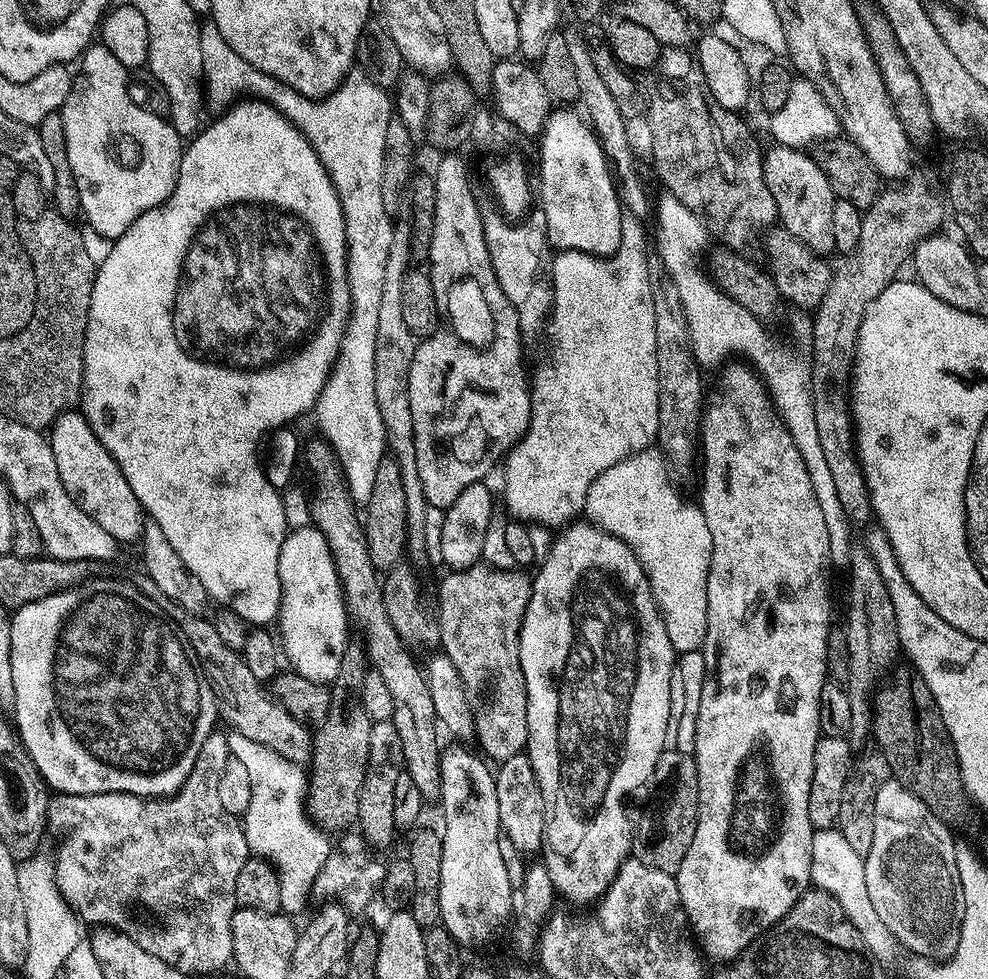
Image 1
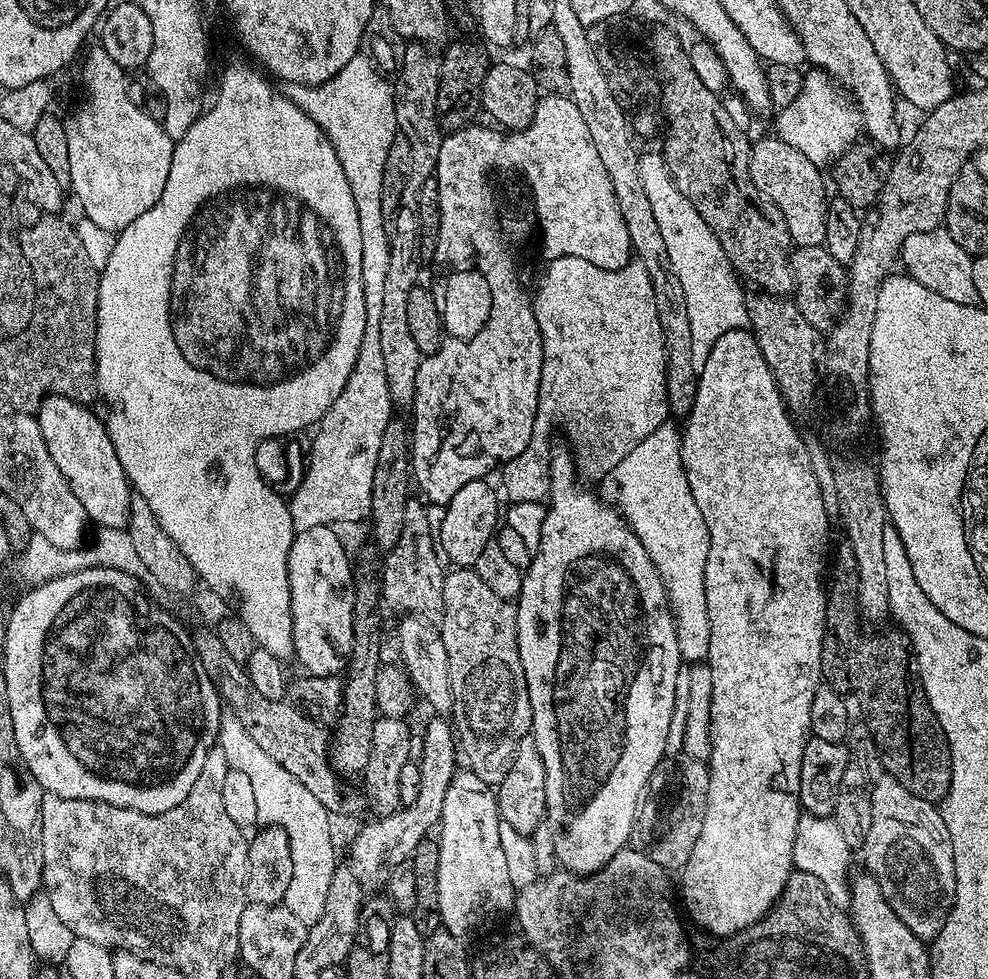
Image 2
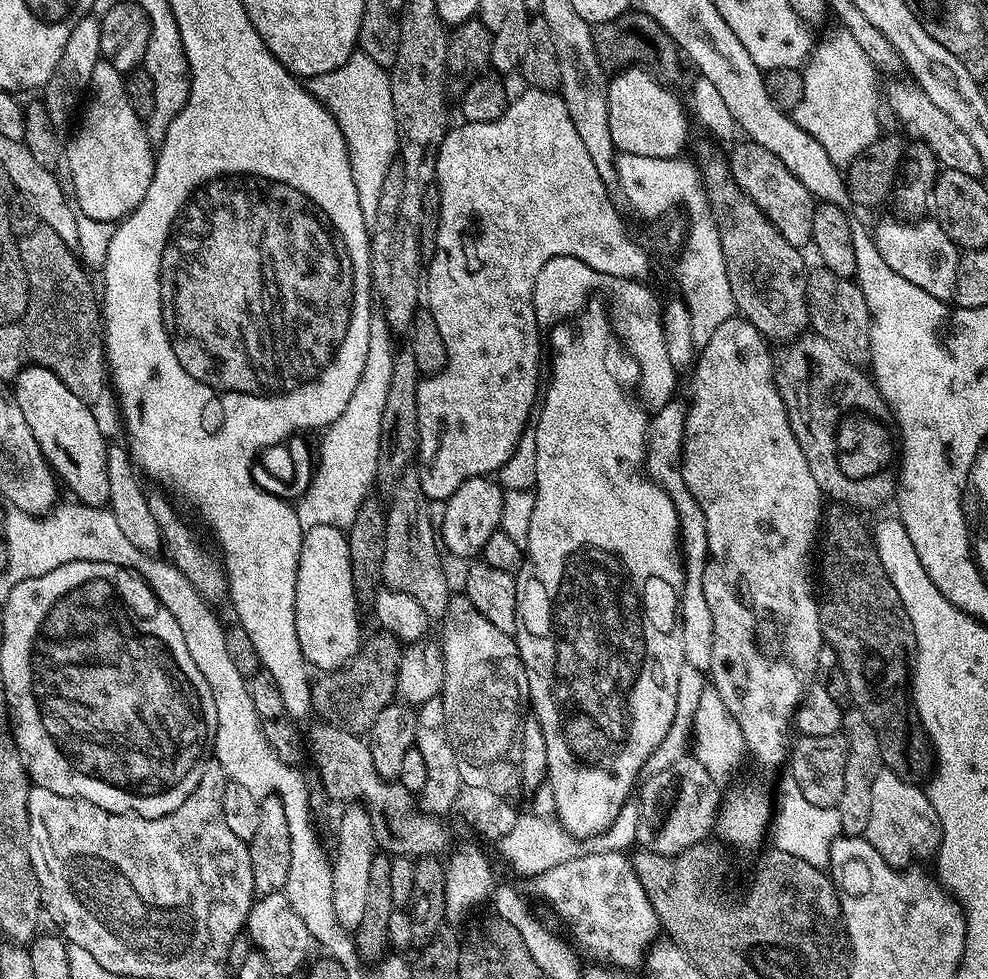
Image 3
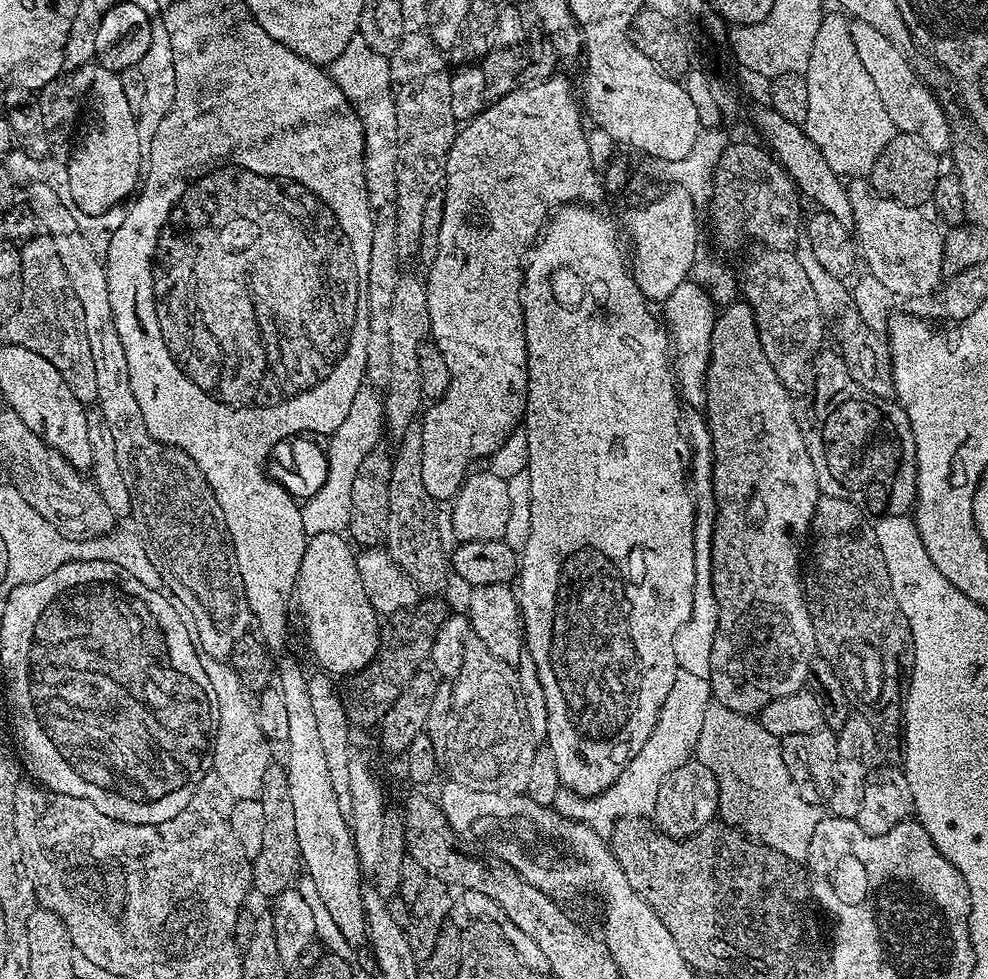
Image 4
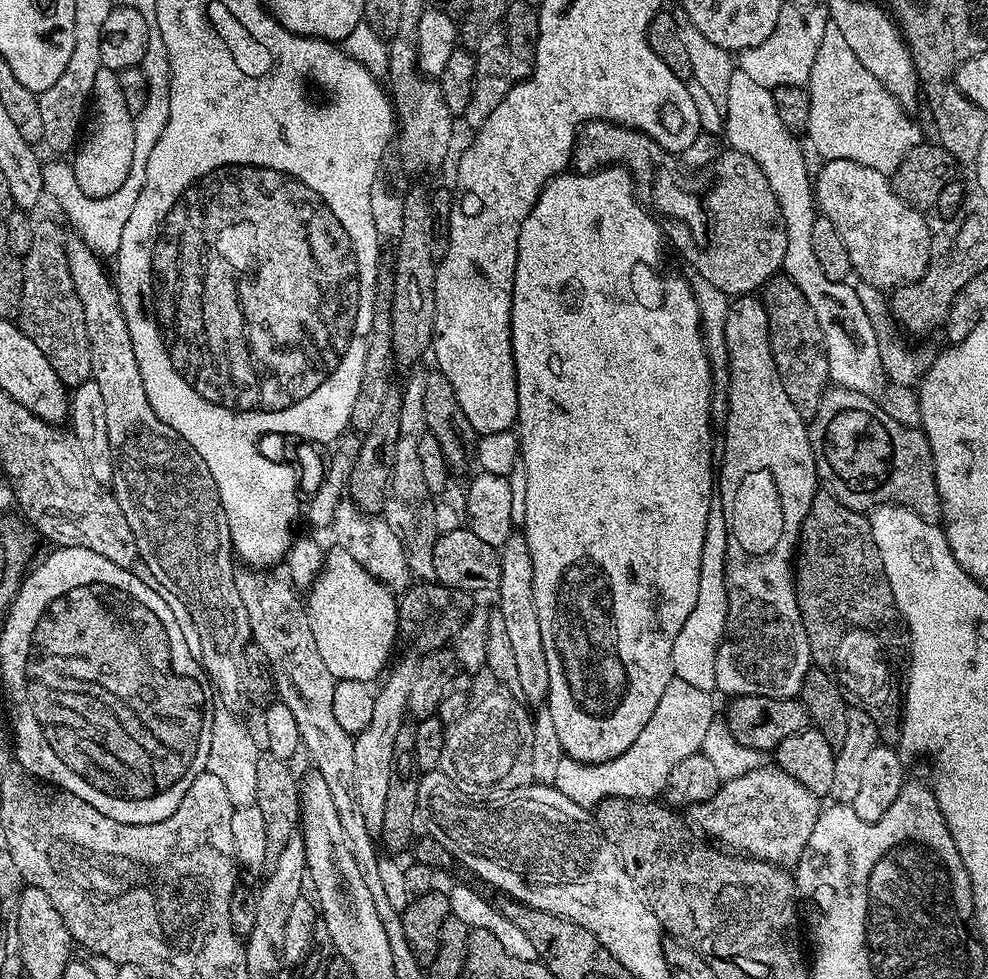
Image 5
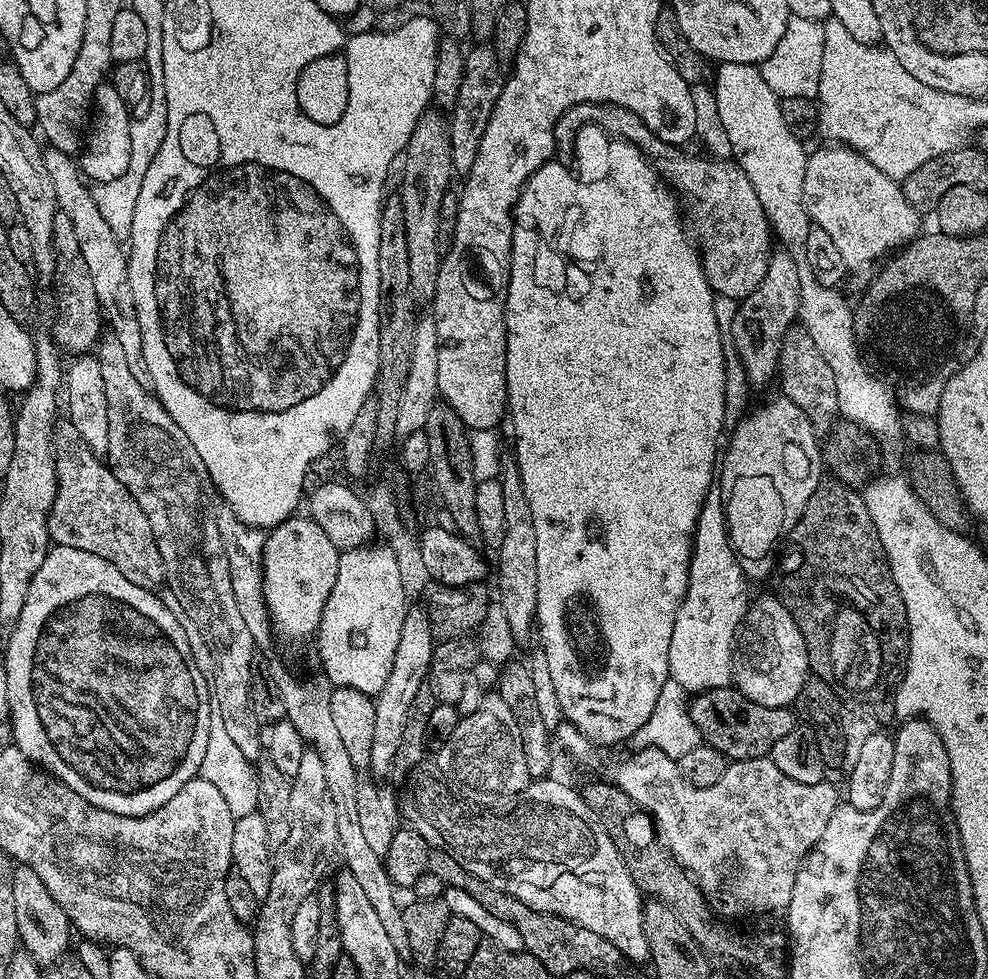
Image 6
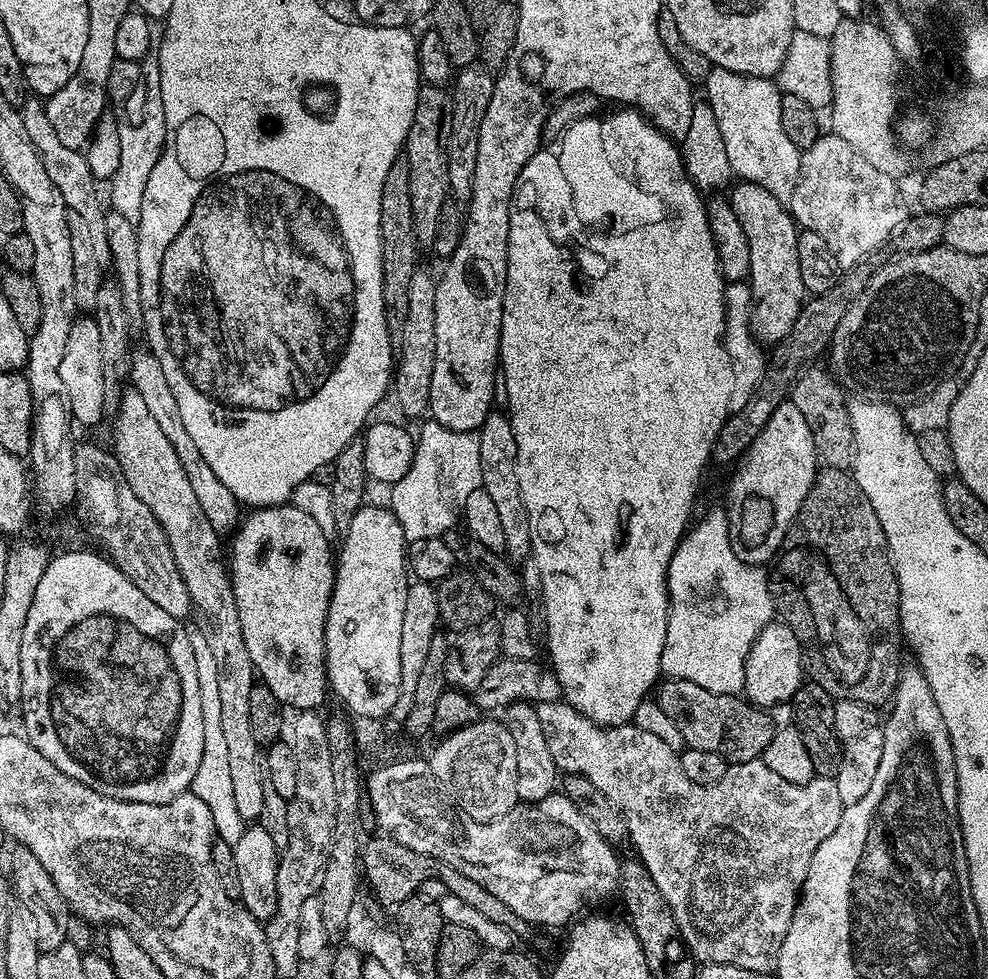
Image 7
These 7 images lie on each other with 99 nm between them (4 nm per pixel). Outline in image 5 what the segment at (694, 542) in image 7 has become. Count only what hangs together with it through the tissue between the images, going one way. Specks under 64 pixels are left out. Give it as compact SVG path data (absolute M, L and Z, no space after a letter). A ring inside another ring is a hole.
M719 498L710 502L710 514L706 518L706 538L702 542L702 570L698 574L698 602L690 610L690 618L682 622L682 630L674 638L672 647L672 671L674 676L691 685L712 690L716 688L714 658L718 654L720 640L724 636L728 613L726 590L726 518Z

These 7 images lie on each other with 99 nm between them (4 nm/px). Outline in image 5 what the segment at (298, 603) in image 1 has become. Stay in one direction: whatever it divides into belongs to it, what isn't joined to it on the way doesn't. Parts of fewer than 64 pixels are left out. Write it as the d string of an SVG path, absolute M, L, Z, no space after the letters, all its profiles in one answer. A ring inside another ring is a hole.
M333 547L331 551L325 555L324 567L315 582L310 585L310 591L307 593L309 596L306 596L310 630L314 630L314 642L318 642L318 650L326 662L326 670L330 670L330 674L335 676L337 681L358 679L372 682L380 671L383 673L389 667L388 659L392 656L392 647L395 646L396 640L398 641L398 600L381 580L375 580L367 570L358 566L358 562L354 562L354 558L350 558L344 548Z

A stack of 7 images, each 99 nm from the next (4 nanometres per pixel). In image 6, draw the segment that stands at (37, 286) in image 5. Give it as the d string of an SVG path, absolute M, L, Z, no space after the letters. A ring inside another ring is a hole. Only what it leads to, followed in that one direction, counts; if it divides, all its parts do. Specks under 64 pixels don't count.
M57 211L54 214L52 231L52 253L56 256L56 321L52 324L50 339L56 343L61 353L88 354L95 349L102 335L102 313L98 294L94 294L94 281L90 279L90 269L82 258L78 238L74 234L74 222L66 214Z

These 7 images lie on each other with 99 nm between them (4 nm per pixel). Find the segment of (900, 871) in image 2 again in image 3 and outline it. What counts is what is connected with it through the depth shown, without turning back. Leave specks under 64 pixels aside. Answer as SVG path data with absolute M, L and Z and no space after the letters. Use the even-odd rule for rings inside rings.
M880 771L870 790L870 826L866 826L864 836L894 868L903 870L913 862L924 862L920 860L927 856L935 857L940 847L940 823L927 791L919 783L898 778L898 774Z

